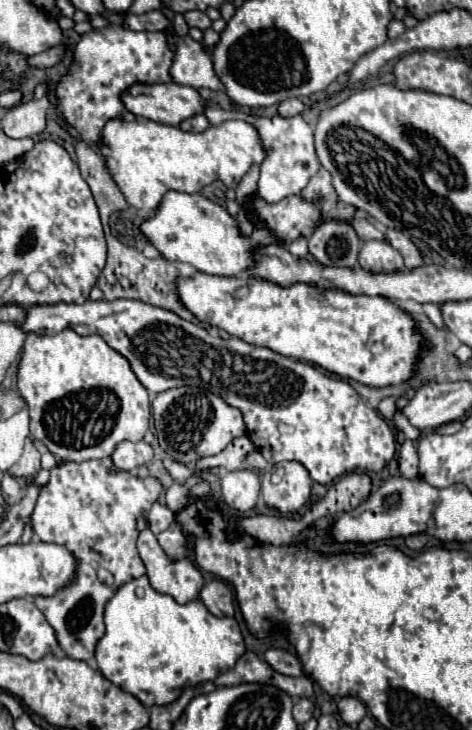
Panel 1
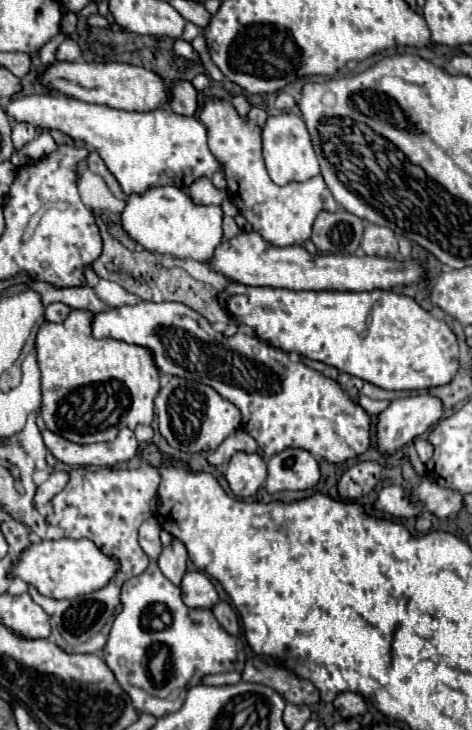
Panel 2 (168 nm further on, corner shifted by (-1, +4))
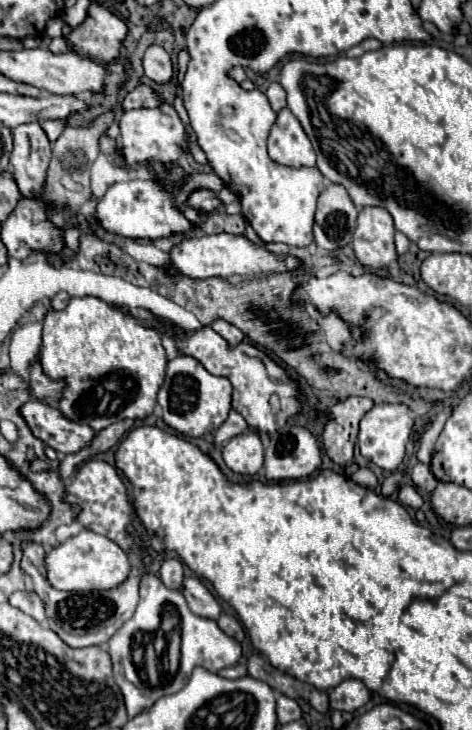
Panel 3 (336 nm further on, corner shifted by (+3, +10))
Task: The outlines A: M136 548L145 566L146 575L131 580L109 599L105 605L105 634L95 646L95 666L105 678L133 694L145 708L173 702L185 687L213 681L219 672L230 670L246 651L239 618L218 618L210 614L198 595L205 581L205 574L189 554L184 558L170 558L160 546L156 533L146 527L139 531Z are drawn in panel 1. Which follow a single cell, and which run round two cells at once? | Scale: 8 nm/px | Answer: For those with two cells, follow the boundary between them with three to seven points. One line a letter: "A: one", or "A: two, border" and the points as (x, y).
A: two, border (146, 575), (147, 581), (156, 591), (167, 593), (179, 603), (197, 598)

